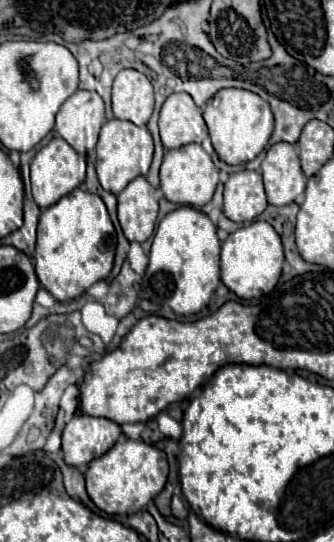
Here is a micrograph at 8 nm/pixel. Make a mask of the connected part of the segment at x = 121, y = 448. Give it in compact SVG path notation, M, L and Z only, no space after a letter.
M121 439L111 447L111 451L89 463L89 471L85 473L87 493L101 511L109 515L125 515L139 511L155 499L167 481L167 473L167 455L161 449L145 443L143 439Z

